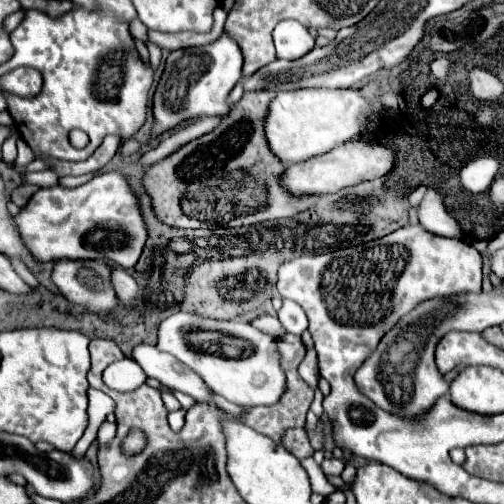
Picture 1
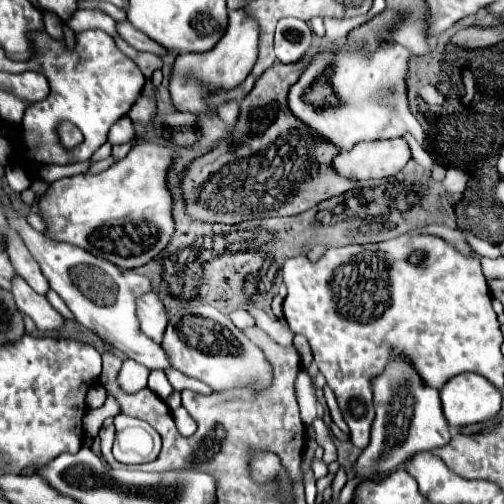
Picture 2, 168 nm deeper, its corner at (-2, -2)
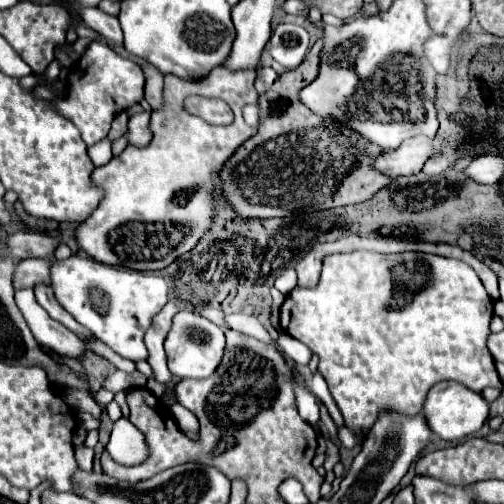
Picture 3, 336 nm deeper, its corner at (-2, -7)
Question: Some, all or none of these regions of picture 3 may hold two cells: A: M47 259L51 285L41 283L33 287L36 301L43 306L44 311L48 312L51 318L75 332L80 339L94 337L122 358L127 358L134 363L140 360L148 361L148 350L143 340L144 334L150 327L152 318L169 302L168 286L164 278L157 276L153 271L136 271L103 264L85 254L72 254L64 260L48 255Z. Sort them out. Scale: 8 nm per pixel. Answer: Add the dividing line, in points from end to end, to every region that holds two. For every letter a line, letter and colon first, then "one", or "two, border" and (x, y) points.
A: two, border (51, 285), (53, 295), (59, 305), (93, 336)

